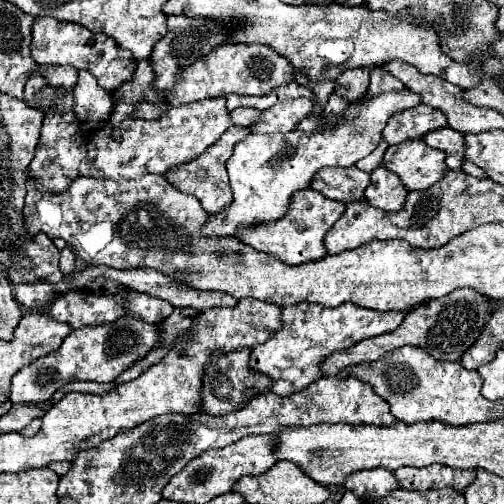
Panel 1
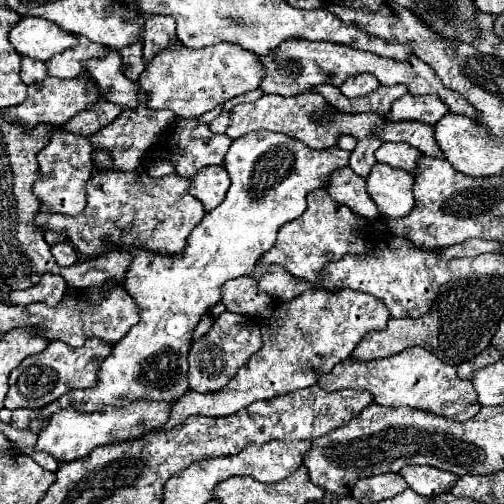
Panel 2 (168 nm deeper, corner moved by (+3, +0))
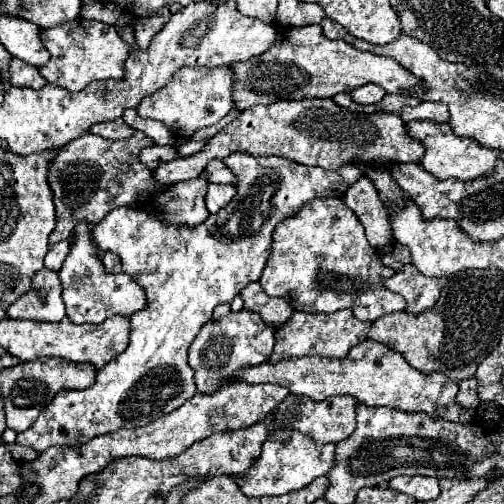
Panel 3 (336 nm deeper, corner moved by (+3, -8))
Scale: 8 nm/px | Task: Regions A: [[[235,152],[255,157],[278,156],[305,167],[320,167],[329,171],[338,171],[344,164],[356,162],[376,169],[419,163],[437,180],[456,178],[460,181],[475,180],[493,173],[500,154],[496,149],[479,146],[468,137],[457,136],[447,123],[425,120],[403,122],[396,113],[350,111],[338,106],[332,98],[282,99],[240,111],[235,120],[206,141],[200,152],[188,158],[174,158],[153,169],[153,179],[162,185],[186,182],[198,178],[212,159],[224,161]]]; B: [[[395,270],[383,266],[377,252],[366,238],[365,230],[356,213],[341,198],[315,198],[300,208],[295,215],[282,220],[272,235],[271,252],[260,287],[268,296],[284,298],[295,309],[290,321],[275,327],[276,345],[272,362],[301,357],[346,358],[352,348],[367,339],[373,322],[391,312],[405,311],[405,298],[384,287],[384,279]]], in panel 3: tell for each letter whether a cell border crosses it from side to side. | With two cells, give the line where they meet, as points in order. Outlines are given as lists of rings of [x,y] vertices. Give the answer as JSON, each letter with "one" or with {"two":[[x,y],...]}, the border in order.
{"A":{"two":[[405,122],[405,131],[423,147],[424,151],[419,159],[419,163]]},"B":{"two":[[295,311],[316,313],[349,308],[359,319],[371,323]]}}

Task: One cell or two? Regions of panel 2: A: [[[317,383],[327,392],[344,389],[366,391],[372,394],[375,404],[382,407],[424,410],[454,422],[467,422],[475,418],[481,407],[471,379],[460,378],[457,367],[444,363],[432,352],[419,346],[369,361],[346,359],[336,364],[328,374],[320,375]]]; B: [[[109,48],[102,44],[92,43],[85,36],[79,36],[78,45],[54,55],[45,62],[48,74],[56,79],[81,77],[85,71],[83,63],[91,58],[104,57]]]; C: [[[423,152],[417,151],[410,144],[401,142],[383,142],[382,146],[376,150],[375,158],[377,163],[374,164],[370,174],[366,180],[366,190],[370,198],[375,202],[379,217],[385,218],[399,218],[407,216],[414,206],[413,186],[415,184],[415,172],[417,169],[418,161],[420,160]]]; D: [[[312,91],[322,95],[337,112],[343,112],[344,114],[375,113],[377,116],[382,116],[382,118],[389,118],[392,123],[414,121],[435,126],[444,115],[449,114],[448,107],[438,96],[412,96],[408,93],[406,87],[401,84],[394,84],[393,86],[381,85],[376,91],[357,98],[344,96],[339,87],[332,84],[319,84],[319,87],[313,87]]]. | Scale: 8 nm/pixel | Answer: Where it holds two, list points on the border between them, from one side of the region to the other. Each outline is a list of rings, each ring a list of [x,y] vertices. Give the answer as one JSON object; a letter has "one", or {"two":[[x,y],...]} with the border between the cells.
{"A":"one","B":"one","C":{"two":[[377,163],[385,163],[396,169],[403,169],[413,175]]},"D":{"two":[[407,93],[398,97],[391,104],[388,117]]}}

